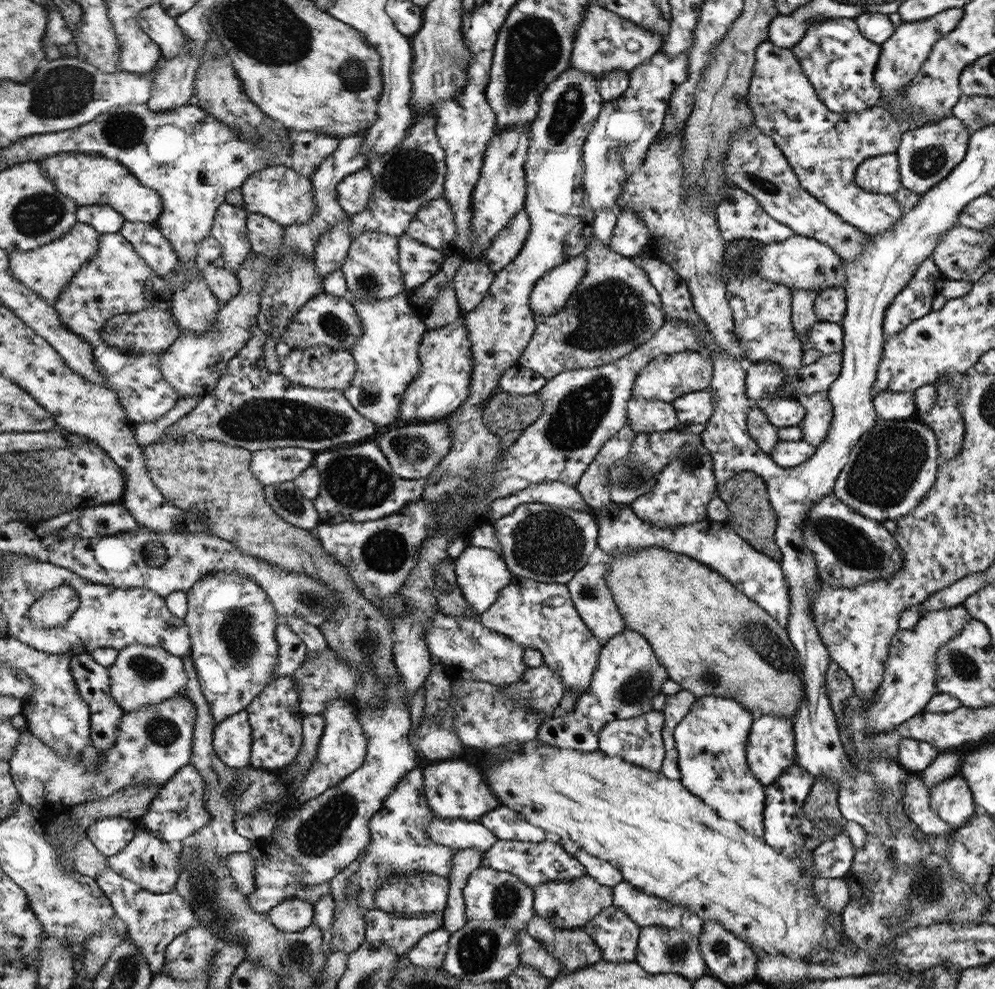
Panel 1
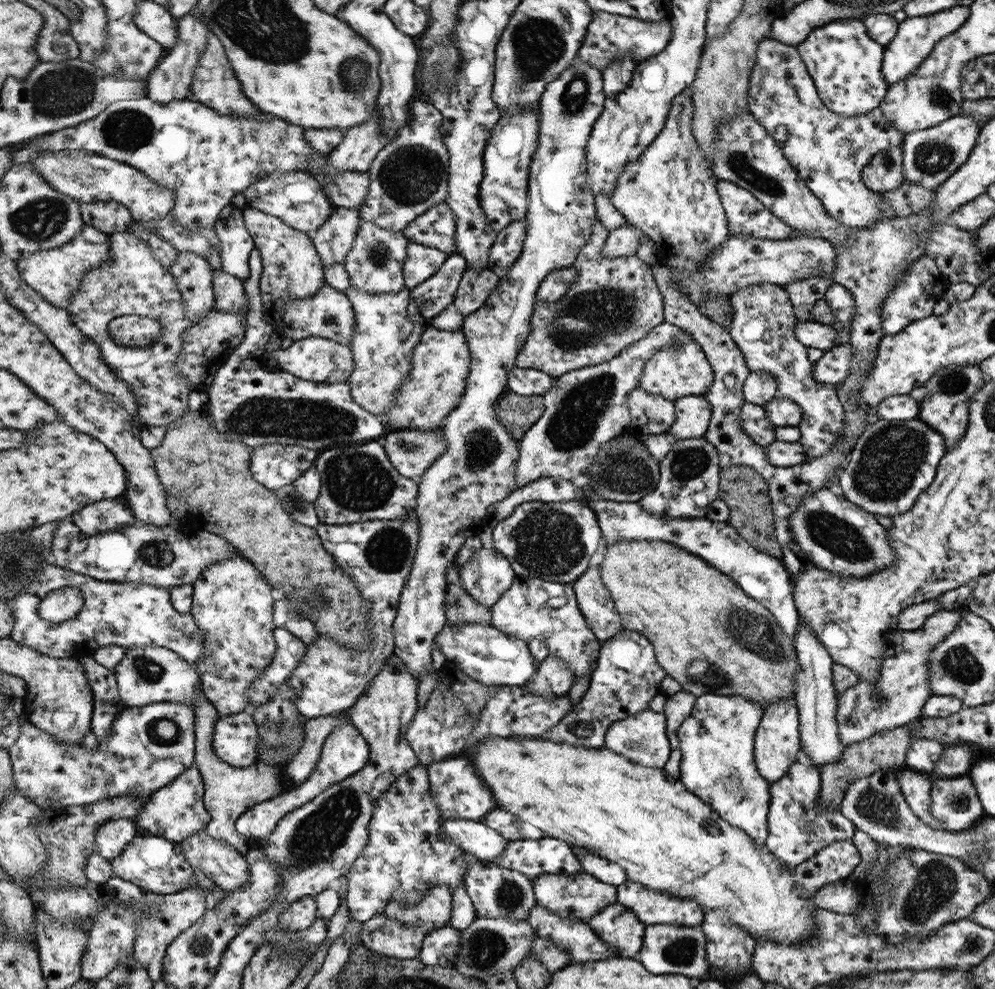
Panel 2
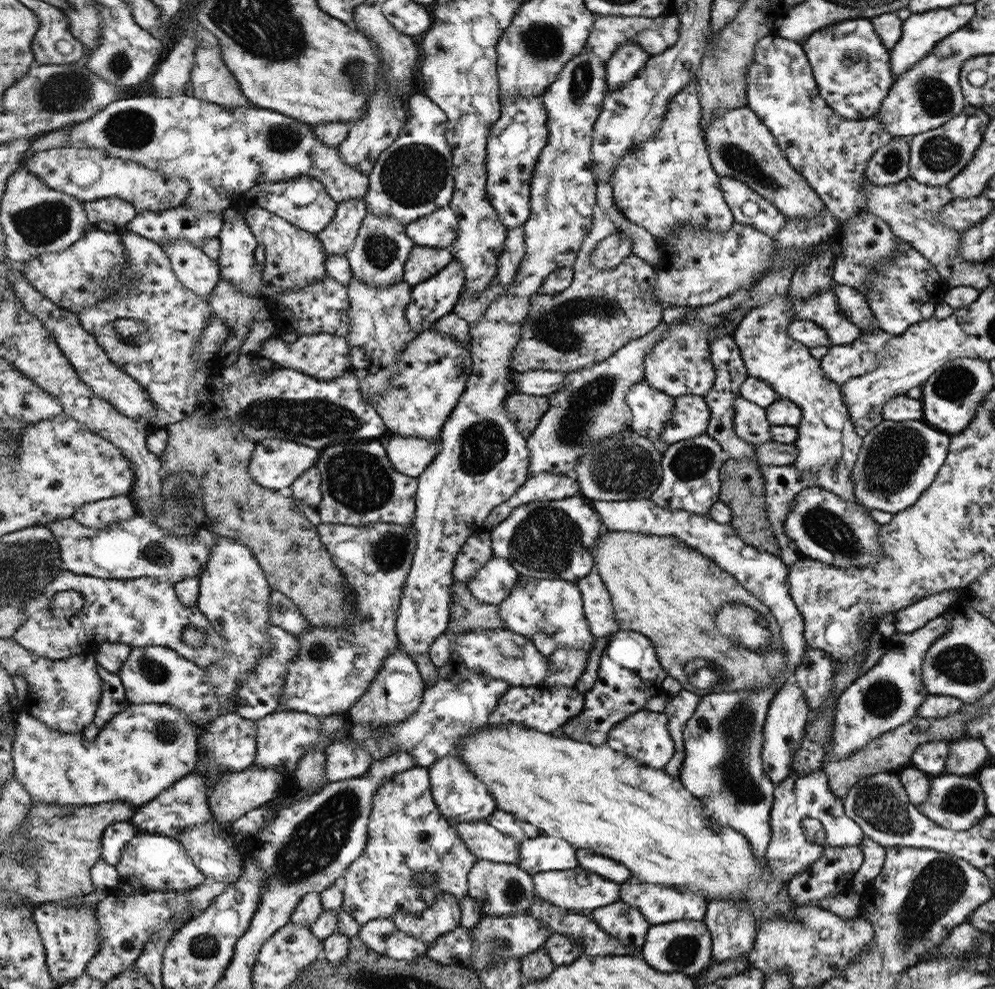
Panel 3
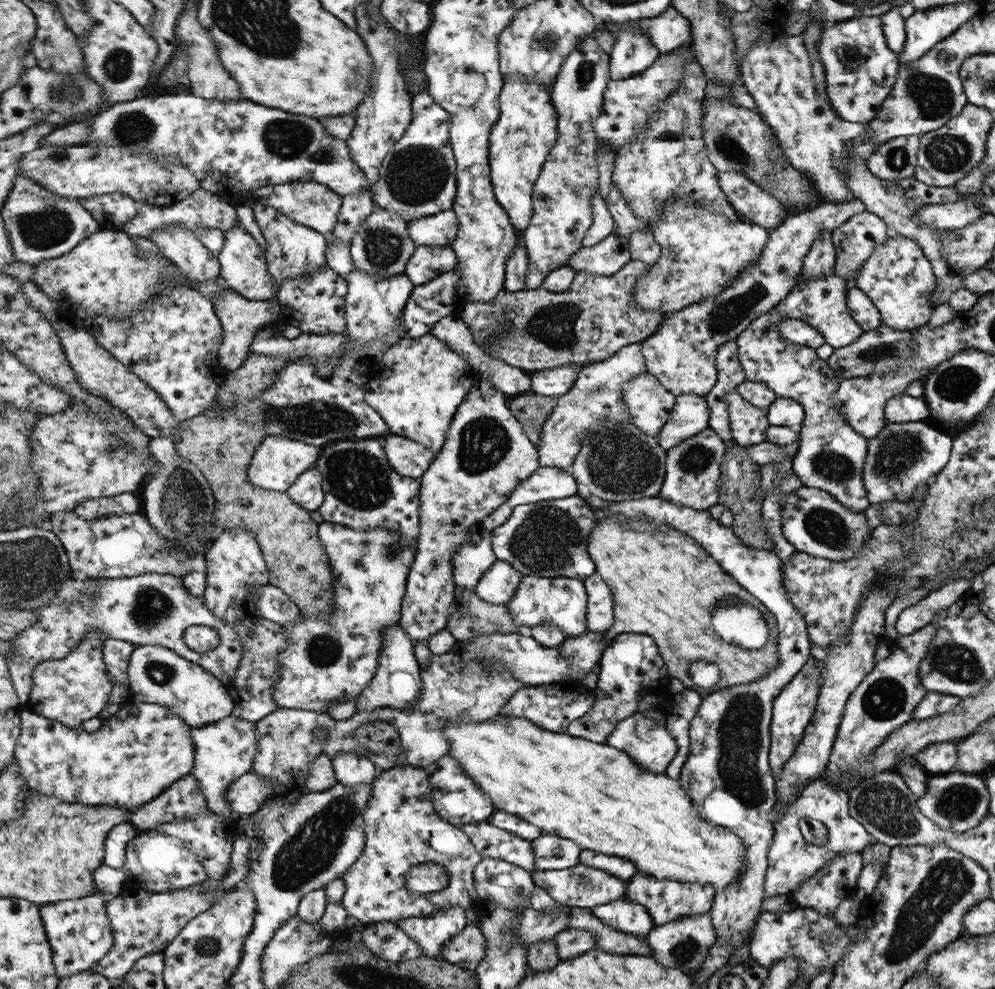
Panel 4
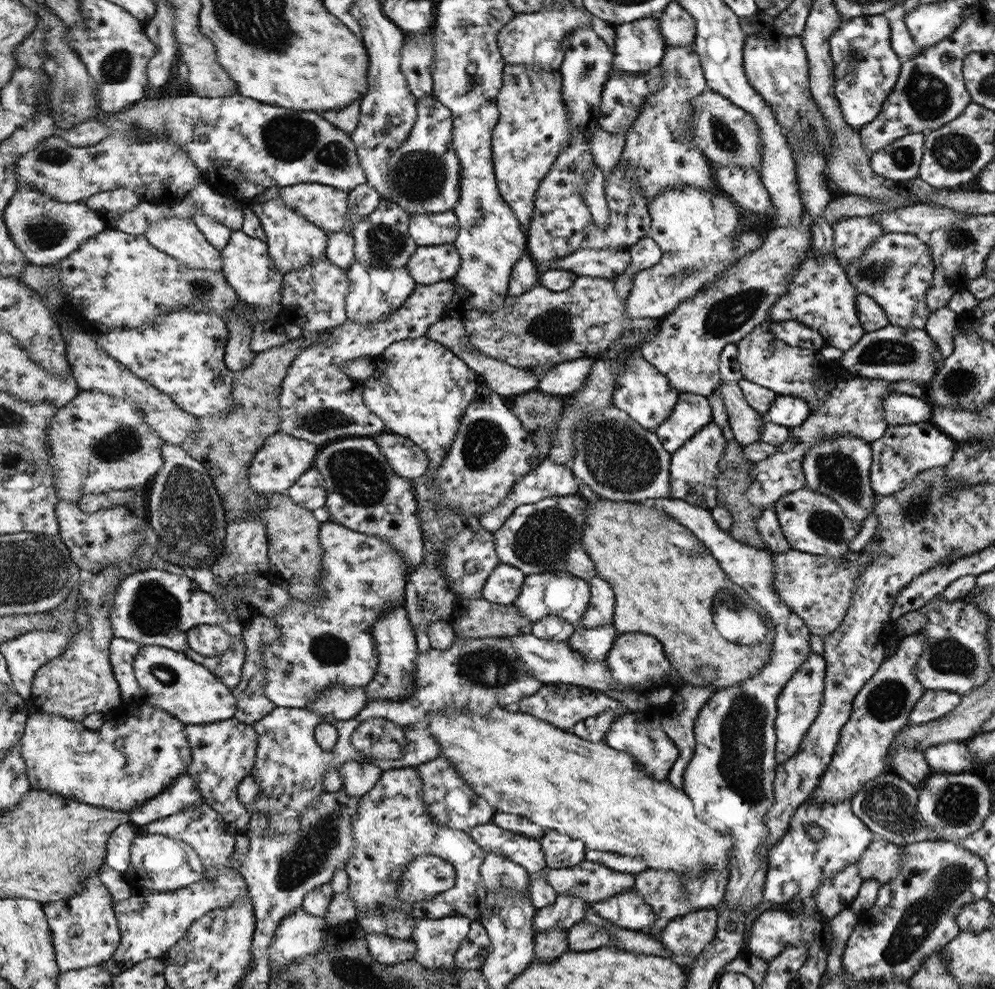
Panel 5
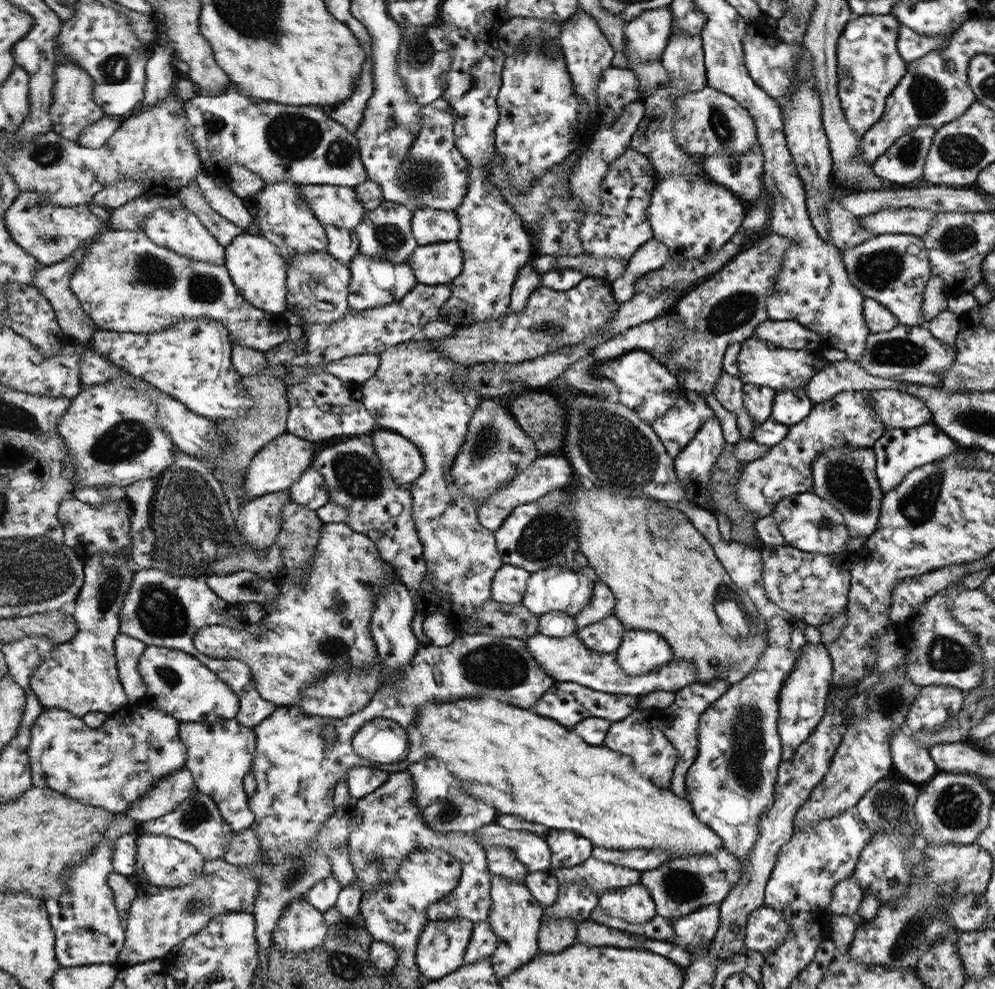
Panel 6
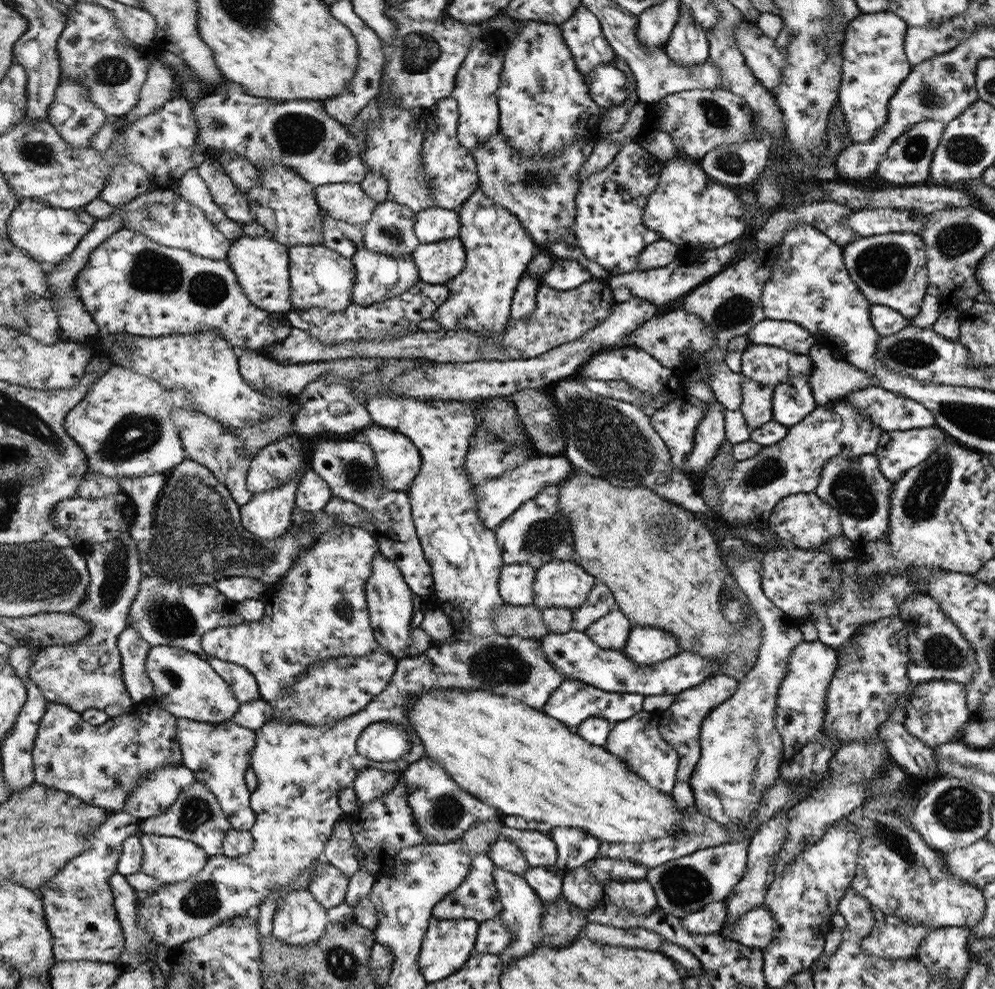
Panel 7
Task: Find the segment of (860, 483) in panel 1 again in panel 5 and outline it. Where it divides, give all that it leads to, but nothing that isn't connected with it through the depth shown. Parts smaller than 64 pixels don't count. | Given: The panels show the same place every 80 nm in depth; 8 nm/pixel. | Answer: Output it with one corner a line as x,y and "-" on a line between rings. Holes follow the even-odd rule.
931,421
911,425
889,425
884,436
870,443
873,466
870,471
871,486
879,498
896,494
925,470
946,466
953,460
958,443

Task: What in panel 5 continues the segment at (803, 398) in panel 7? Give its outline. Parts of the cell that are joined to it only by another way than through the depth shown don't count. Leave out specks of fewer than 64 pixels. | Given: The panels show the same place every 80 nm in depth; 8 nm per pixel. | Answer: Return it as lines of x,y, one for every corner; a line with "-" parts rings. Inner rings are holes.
777,395
767,415
774,424
792,429
802,425
811,415
811,410
803,398

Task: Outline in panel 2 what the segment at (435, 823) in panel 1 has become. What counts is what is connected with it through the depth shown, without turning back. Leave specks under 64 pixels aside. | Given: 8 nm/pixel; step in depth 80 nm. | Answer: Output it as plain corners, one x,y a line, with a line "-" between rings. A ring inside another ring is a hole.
445,819
441,824
443,834
452,838
468,854
478,857
479,861
496,860
505,852
510,840
493,827
482,821
464,819

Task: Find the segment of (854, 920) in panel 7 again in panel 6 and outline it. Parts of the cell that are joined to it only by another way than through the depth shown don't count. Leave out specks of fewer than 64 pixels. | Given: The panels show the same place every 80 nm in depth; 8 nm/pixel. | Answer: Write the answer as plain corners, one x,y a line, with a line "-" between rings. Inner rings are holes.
854,873
850,874
848,878
844,878
843,881
837,882
831,892
833,892
829,904
831,914
848,915
855,920
856,925
862,924
863,918
856,911
864,897
864,891
855,879

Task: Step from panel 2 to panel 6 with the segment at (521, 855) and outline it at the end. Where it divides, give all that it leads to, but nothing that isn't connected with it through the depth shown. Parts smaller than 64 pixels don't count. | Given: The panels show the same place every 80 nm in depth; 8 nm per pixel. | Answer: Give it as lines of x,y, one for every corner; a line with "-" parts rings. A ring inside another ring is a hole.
549,829
544,837
552,849
552,869
573,869
593,856
593,842
572,830

